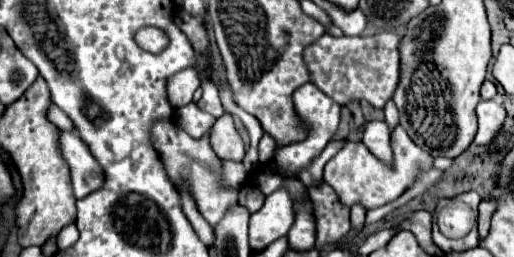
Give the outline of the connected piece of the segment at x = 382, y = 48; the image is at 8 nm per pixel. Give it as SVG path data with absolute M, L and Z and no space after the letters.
M406 26L400 32L378 32L374 36L340 36L334 38L330 34L324 34L322 38L318 38L314 44L310 44L304 50L304 62L306 68L310 72L310 84L314 84L318 90L322 90L326 96L330 96L332 100L336 100L340 106L346 106L352 100L368 100L374 108L384 108L384 104L388 100L392 100L394 90L398 86L400 80L400 42L402 36L406 34Z

